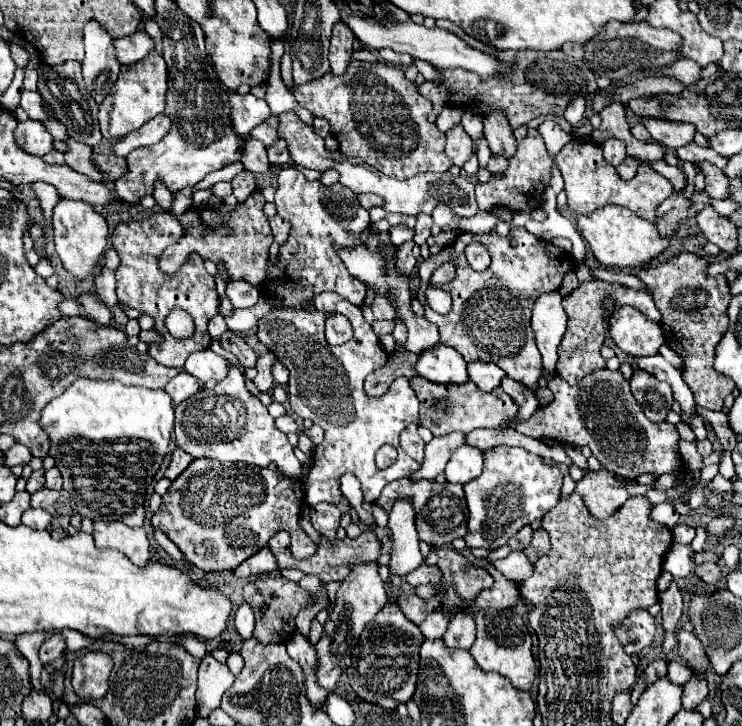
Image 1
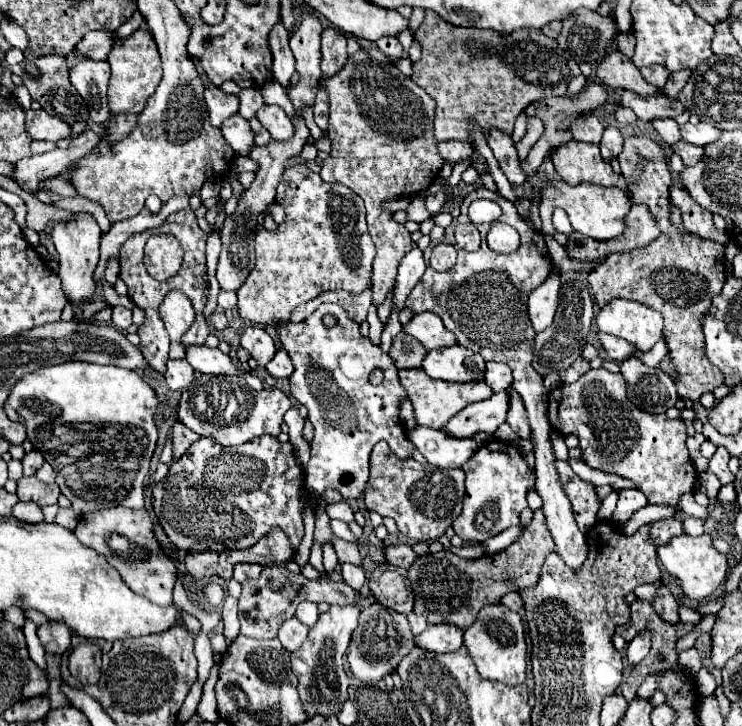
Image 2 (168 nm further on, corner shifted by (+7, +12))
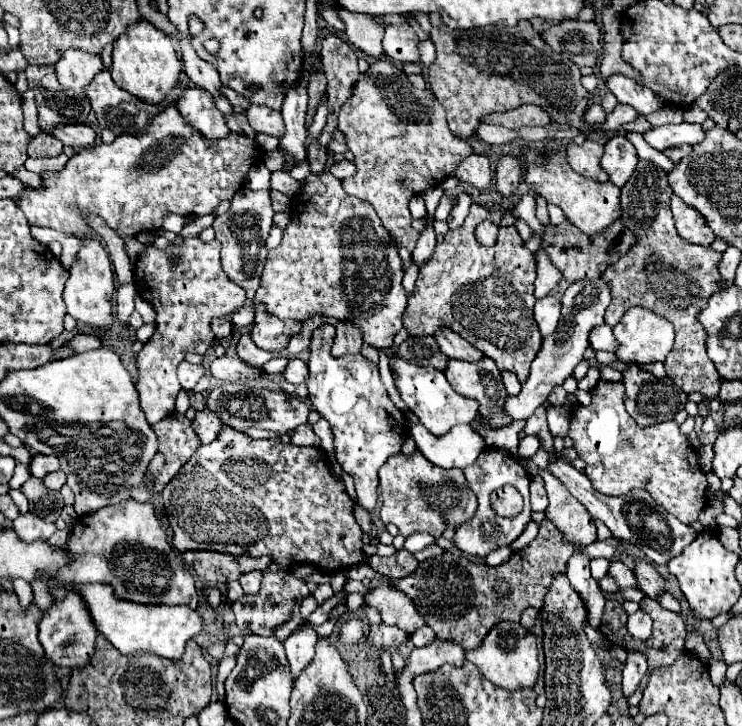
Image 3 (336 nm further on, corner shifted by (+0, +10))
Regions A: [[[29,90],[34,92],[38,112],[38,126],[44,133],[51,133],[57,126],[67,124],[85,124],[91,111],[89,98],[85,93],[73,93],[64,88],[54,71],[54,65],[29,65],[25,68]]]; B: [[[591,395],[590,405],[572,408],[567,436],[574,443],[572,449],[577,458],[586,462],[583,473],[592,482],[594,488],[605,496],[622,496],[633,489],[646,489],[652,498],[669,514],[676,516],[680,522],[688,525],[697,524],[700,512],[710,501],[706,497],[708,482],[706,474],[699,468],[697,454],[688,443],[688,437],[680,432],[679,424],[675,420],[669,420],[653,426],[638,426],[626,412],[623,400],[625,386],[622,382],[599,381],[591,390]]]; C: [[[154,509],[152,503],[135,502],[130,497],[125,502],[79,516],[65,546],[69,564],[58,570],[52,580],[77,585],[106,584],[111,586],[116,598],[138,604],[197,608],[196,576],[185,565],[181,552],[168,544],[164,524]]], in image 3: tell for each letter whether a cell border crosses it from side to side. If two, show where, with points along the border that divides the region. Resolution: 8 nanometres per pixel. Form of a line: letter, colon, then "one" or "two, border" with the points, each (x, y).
A: one
B: one
C: one

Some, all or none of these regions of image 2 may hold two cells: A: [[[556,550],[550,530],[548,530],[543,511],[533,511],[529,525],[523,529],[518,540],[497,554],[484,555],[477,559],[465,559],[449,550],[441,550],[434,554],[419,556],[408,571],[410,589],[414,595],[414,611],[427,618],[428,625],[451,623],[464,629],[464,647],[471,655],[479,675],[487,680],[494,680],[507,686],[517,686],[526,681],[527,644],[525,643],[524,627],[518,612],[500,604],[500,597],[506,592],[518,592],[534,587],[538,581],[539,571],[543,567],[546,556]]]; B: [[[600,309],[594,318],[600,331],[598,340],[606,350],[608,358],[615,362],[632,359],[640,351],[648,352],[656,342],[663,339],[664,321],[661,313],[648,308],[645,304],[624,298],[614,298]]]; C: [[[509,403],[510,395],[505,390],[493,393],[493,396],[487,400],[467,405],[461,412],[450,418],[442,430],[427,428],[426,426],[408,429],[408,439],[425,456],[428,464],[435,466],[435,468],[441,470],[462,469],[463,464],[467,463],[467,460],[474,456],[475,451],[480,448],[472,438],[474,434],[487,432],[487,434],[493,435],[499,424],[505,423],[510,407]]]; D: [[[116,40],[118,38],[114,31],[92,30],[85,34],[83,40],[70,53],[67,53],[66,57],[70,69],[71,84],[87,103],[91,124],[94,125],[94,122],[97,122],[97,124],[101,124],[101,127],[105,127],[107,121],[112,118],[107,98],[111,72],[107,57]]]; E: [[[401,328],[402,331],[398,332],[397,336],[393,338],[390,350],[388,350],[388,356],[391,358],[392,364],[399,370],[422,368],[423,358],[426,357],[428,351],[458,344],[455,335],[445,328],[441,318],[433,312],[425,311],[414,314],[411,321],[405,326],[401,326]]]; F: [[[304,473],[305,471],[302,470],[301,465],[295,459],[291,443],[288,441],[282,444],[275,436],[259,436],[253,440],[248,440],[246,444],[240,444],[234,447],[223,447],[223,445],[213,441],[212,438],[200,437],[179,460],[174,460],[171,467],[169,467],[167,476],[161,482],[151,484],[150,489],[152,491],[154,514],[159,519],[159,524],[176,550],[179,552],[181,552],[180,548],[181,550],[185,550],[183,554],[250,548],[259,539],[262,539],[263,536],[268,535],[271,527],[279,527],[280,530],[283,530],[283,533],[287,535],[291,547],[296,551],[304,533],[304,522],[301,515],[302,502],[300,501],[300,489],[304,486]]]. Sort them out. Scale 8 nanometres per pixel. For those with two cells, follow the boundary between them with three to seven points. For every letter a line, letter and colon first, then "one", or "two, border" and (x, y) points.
A: two, border (499, 603), (485, 603), (478, 610), (474, 620), (463, 628)
B: two, border (600, 333), (603, 332), (622, 337), (639, 351)
C: two, border (441, 430), (450, 437), (471, 438)
D: two, border (106, 61), (104, 59), (81, 57), (69, 68)
E: two, border (401, 331), (412, 335), (427, 351)
F: one

